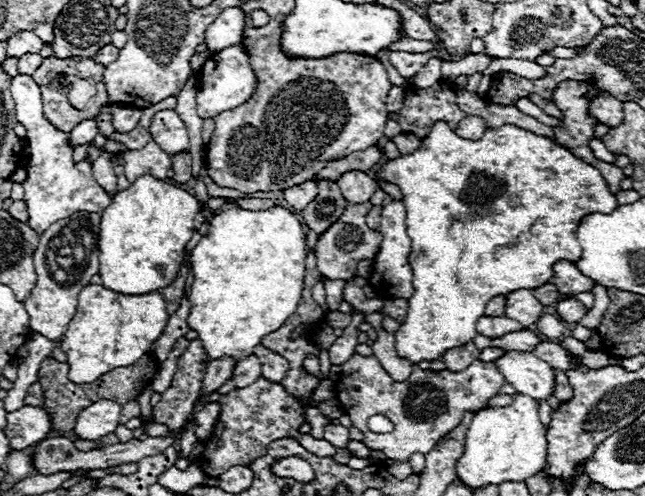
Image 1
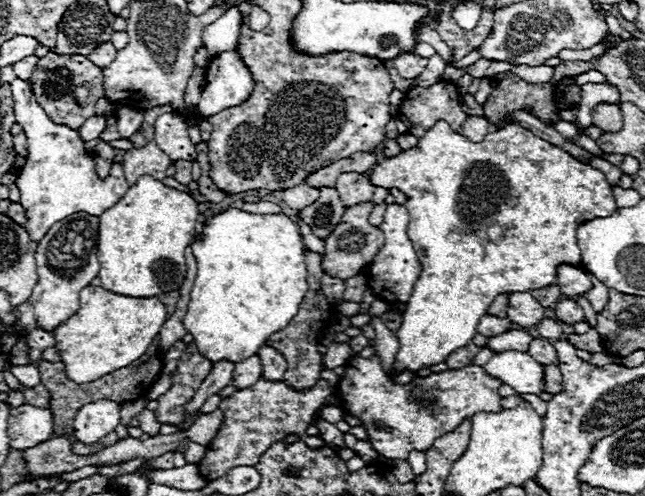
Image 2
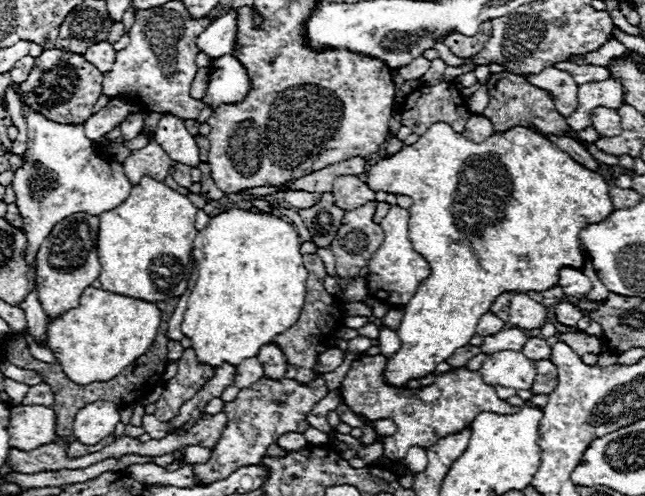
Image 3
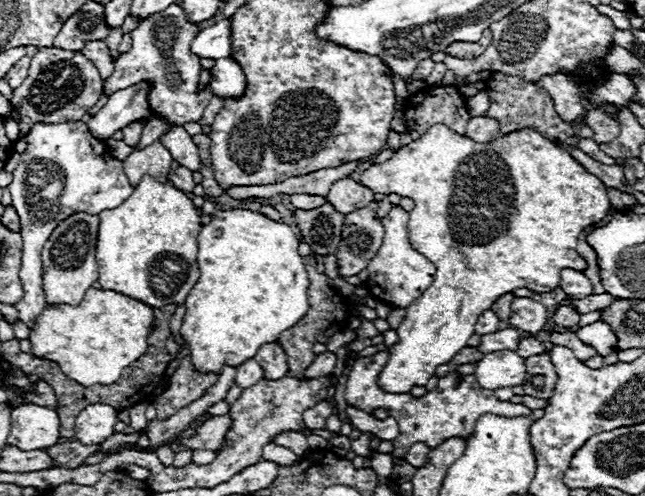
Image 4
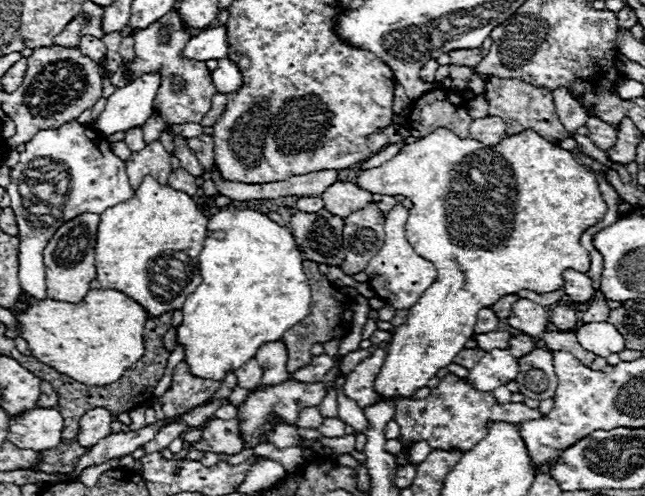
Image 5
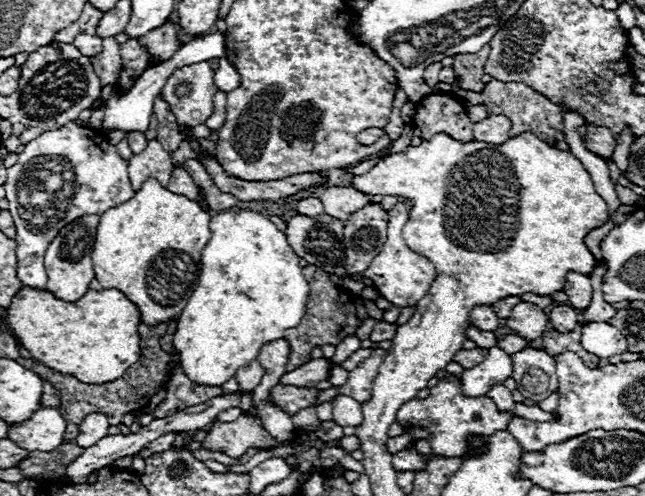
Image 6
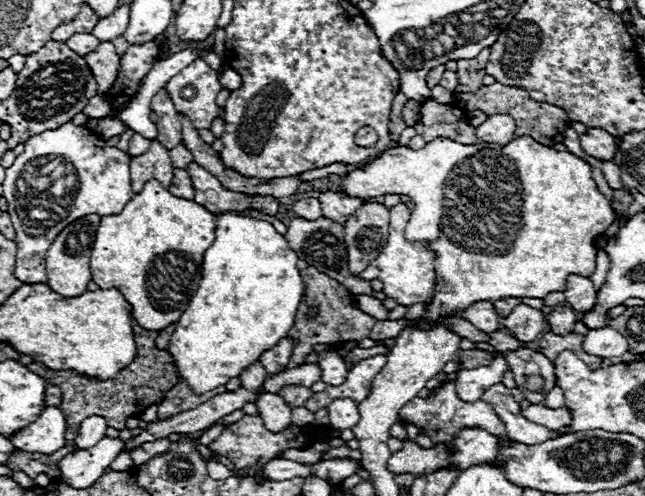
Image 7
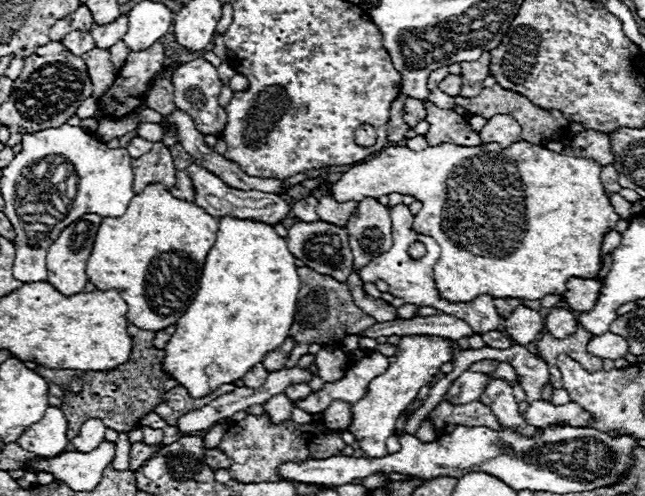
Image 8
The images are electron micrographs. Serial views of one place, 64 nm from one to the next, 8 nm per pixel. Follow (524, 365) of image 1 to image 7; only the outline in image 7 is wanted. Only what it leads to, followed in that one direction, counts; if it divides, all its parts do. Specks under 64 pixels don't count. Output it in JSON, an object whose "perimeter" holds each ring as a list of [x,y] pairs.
{"perimeter":[[[474,343],[474,348],[494,354],[494,362],[490,366],[480,366],[474,370],[460,370],[458,372],[458,380],[454,382],[454,386],[456,386],[458,398],[464,402],[480,400],[484,390],[488,390],[488,386],[492,386],[496,382],[502,382],[502,376],[508,370],[506,360],[502,356],[498,356],[496,350],[490,348],[490,344]]]}

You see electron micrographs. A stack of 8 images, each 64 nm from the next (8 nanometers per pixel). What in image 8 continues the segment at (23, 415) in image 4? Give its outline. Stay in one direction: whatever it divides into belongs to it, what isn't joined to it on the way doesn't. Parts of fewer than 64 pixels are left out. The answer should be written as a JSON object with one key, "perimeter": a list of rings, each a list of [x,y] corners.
{"perimeter":[[[48,406],[40,422],[28,426],[16,440],[24,450],[36,456],[56,456],[68,446],[68,420],[56,406]]]}

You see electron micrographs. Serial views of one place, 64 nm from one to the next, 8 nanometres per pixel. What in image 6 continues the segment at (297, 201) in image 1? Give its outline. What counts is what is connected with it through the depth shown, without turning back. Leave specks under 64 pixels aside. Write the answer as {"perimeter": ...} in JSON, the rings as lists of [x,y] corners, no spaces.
{"perimeter":[[[304,198],[300,202],[296,202],[296,212],[308,218],[314,218],[322,212],[322,202],[318,198]]]}

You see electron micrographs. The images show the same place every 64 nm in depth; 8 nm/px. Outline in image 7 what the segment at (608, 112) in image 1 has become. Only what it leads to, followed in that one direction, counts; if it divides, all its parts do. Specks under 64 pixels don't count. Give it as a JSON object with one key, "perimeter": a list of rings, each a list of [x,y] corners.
{"perimeter":[[[592,128],[586,134],[580,134],[580,148],[584,150],[584,154],[588,154],[596,160],[608,162],[608,160],[614,160],[616,138],[608,132],[604,132],[602,128]]]}

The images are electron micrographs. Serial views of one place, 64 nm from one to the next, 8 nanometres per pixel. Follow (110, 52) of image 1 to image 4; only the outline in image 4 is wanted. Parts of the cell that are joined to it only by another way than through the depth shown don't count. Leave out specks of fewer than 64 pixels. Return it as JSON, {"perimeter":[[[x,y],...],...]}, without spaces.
{"perimeter":[[[92,40],[88,44],[84,44],[84,48],[80,50],[88,60],[92,60],[96,64],[96,68],[100,70],[100,76],[103,81],[112,74],[112,56],[108,46],[102,40]]]}

